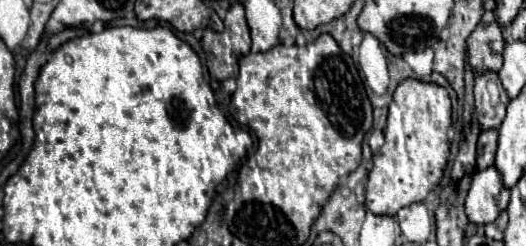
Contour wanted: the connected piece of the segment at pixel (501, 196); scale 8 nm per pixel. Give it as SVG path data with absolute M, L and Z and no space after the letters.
M496 166L478 170L472 176L472 186L466 198L466 214L470 222L482 226L494 222L510 202L510 190L502 182L502 174Z

